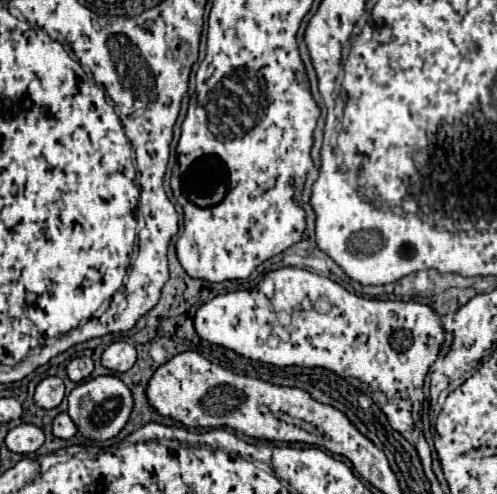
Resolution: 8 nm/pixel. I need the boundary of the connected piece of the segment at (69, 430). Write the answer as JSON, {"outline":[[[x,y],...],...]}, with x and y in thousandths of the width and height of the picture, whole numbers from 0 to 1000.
{"outline":[[[119,836],[107,848],[103,864],[107,864],[107,881],[119,885],[119,889],[143,889],[155,877],[155,864],[147,864],[147,852],[139,848],[135,836]]]}

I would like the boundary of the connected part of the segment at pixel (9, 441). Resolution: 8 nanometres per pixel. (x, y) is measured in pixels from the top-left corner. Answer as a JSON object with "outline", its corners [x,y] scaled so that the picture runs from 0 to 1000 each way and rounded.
{"outline":[[[42,856],[42,860],[26,864],[10,885],[14,909],[26,917],[42,917],[42,921],[70,917],[87,901],[87,893],[91,893],[87,872],[58,856]]]}

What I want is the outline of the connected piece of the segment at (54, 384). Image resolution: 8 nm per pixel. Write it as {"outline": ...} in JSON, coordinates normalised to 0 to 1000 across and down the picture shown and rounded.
{"outline":[[[91,763],[70,787],[70,820],[87,828],[111,828],[131,804],[131,779],[119,763]]]}

